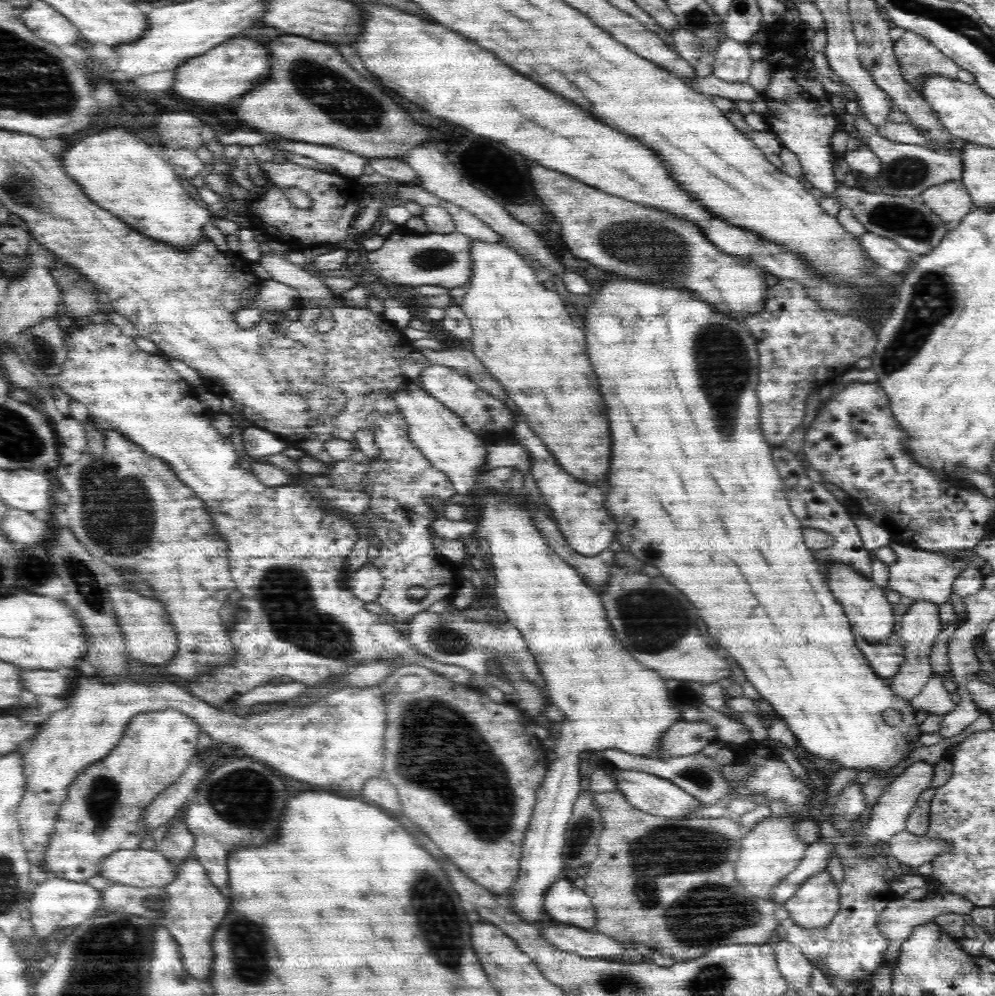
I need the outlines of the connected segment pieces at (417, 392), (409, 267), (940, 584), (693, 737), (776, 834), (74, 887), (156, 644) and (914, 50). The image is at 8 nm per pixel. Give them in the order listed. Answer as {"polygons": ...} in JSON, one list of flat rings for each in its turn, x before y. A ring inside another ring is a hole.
{"polygons":[[[417,381,402,387,397,394,391,396,393,400,396,400,397,408,401,409,406,424,409,424,409,439,421,449,421,453,434,468,449,476,452,485,454,484,455,492,466,494,466,492,479,488,474,478,479,474,484,474,487,470,485,440,468,428,462,417,434,396,424,392]],[[400,228,386,237,386,242,375,251,368,251,373,276,382,276,395,284,422,286,436,284,444,288,456,288,467,284,473,275,473,241,457,231,451,234,416,234,408,228]],[[893,542,891,547,896,553,897,560,889,565,889,581,887,587,884,588,886,593,896,592,912,600,930,600,938,605,951,602,953,580,959,572,962,572,962,569,968,567,967,560,958,560,951,554,931,553,896,542]],[[683,720,672,724,662,739,662,758,680,757,702,751,718,739,715,728,710,723]],[[768,818,760,822,748,836,743,836,738,860,734,863,735,879,752,896,772,901,772,888,796,868,805,855,806,844,792,832,792,818]],[[52,878,33,885,32,891,27,916,33,924,34,935,47,940,50,940,52,932,59,928,86,923,94,912,101,908,101,891,85,882]],[[110,586,108,588,110,602,114,606,116,622,126,637,128,654,134,656,134,660,140,660,144,664,166,664,177,654,177,633,173,629,173,624,166,617,164,605,159,600,152,600,146,596,130,592,120,586]],[[906,31,899,41,894,42,894,56,902,71,902,78,910,83,911,90,924,98,924,80,930,75,956,79,961,69,937,46,914,31]]]}

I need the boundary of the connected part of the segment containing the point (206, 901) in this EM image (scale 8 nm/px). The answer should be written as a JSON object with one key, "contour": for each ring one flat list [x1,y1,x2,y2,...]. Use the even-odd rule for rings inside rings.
{"contour":[[184,860,177,870,177,877,165,886,169,896,164,910,166,916,161,923,178,943,179,954,182,955,182,966,196,980,204,980,212,974,213,936,217,932,218,924,222,922,224,914,230,908,230,900,224,896,226,891,215,887,206,874,205,868,195,860]]}

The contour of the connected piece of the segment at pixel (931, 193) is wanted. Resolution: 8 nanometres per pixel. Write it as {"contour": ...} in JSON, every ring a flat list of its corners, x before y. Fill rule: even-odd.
{"contour":[[962,180,930,186,922,192,922,198,926,207,932,209,934,215,948,226,958,223,975,207]]}

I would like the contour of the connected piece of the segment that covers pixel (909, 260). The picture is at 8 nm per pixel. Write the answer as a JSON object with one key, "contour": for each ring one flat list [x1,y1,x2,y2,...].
{"contour":[[870,232,859,237,867,255,878,264,888,268,890,272,908,271,916,262,916,255,901,248,892,240,876,236]]}

